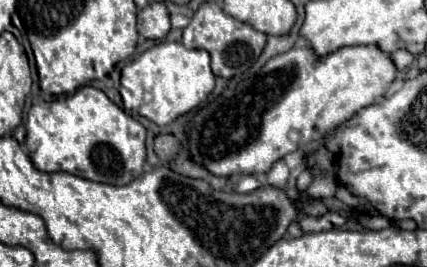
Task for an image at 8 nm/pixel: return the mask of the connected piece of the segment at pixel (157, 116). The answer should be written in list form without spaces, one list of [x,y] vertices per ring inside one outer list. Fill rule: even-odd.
[[[161,42],[131,60],[121,71],[119,93],[125,109],[165,126],[197,108],[215,88],[215,74],[203,50],[189,50],[179,42]]]

